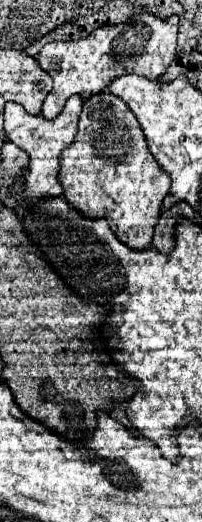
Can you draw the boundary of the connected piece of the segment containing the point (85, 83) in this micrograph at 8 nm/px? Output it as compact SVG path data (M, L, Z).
M154 17L154 23L122 23L122 25L102 25L94 29L86 37L78 37L74 41L50 41L38 53L40 67L54 79L54 87L48 93L42 105L42 117L54 119L68 97L82 95L90 97L100 93L120 75L136 73L146 79L158 79L176 53L176 33L178 33L178 17L160 19Z

